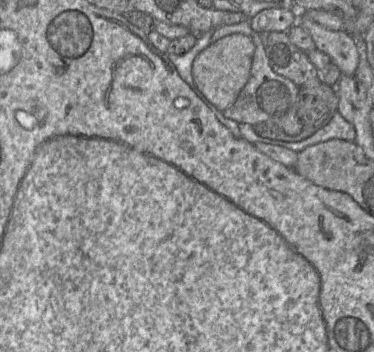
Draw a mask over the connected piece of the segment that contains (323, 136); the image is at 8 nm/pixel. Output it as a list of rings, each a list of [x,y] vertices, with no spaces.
[[[336,112],[327,125],[302,141],[287,142],[269,138],[264,139],[271,141],[273,145],[285,147],[299,153],[308,146],[325,142],[331,139],[342,139],[354,142],[355,138],[356,131],[354,126],[346,121],[339,112]]]

